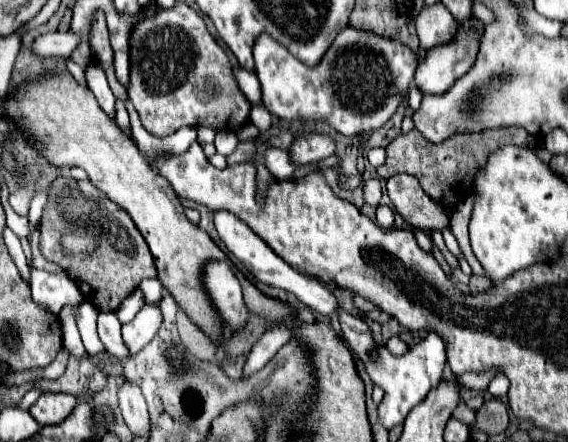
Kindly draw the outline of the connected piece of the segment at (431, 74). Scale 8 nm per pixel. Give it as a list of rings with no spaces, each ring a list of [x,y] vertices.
[[[467,19],[461,23],[455,39],[447,45],[437,45],[433,49],[429,49],[427,57],[419,63],[417,67],[417,73],[415,73],[415,85],[421,93],[425,95],[441,95],[445,93],[457,77],[465,75],[465,71],[469,71],[475,55],[477,55],[477,49],[479,49],[479,41],[481,41],[481,35],[483,35],[483,25],[477,21],[477,19]]]

